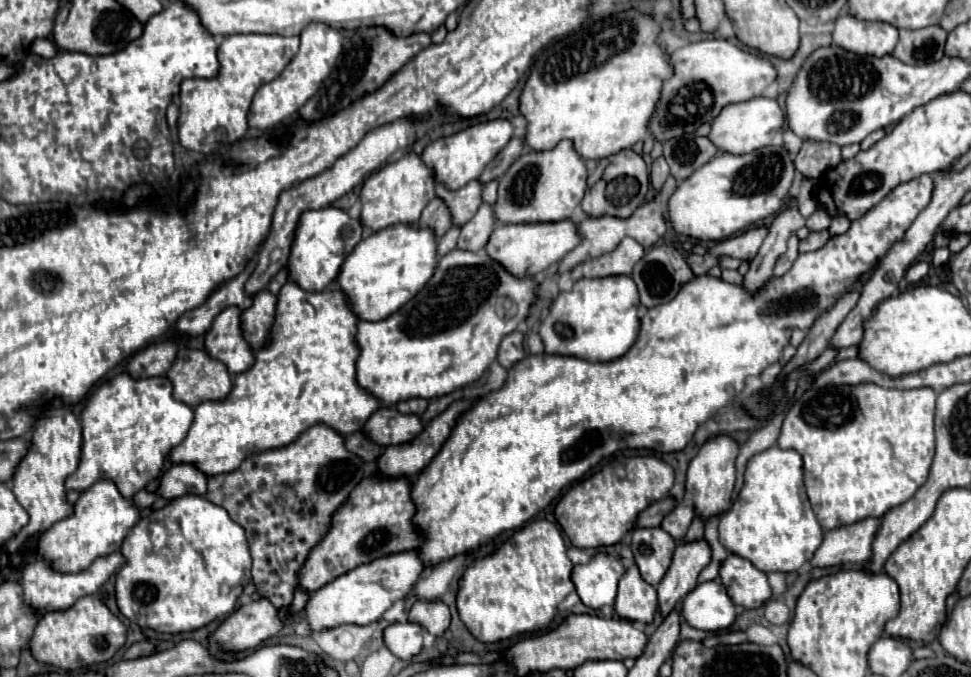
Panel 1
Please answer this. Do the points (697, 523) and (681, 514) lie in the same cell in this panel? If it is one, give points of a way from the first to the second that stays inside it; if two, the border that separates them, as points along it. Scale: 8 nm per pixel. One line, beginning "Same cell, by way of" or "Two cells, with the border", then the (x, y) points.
Two cells, with the border (677, 540), (681, 540), (686, 536), (689, 527), (692, 524), (693, 518), (695, 516)

